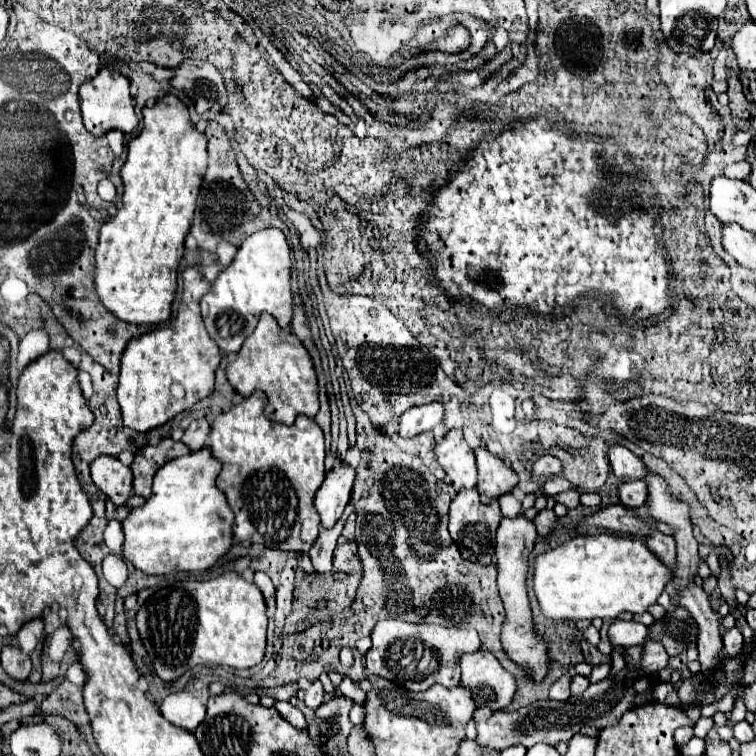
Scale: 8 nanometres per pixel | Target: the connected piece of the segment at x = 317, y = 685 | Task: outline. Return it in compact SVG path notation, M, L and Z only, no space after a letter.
M314 681L312 687L306 691L306 699L304 703L310 707L310 709L318 709L324 701L324 689L322 689L322 683L320 681Z

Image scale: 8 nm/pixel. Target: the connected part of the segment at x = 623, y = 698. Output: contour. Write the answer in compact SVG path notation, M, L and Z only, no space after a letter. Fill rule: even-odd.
M648 639L642 645L642 659L638 665L630 667L626 665L622 671L618 671L614 677L606 677L594 685L590 685L580 697L570 697L568 701L536 701L532 705L526 705L518 711L496 711L492 717L488 717L482 723L476 723L478 729L478 737L476 741L480 745L488 745L492 749L506 749L510 745L524 745L524 747L532 747L536 743L546 743L556 747L560 741L570 741L570 737L574 737L578 731L582 731L584 727L612 727L616 725L616 721L620 721L620 717L634 707L634 699L636 699L636 691L634 691L634 681L638 681L644 675L656 675L658 671L668 667L668 653L664 649L664 645L660 645L658 641Z

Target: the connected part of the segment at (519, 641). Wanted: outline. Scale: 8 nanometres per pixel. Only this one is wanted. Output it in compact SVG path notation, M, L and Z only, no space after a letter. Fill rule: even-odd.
M524 515L516 519L502 519L498 533L496 533L496 559L498 559L498 591L504 603L504 623L502 623L502 647L510 661L520 665L534 683L540 683L550 669L550 655L548 655L548 641L536 633L528 591L526 591L526 575L528 575L528 557L536 545L536 527Z

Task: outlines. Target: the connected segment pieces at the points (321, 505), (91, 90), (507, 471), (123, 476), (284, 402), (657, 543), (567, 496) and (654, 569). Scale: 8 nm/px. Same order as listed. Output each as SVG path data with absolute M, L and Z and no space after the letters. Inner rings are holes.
M340 463L338 467L326 473L326 479L314 499L314 505L320 513L324 529L330 529L344 513L350 501L354 477L356 477L356 471L346 463Z
M102 67L94 79L80 85L78 95L80 95L84 125L92 135L100 137L112 129L118 129L122 133L132 133L138 127L138 117L130 97L130 81L120 71Z
M484 447L476 449L476 461L478 461L478 493L486 505L488 501L502 497L516 487L518 475L514 473L514 469L506 467L504 461L492 455L488 449Z
M102 455L92 463L94 485L114 503L124 505L132 495L132 471L116 457Z
M262 313L256 331L250 337L246 337L246 341L244 341L242 349L238 351L238 355L234 357L234 361L228 363L226 375L228 375L230 385L242 397L252 395L254 391L266 393L266 397L268 397L266 417L270 421L292 425L296 415L302 413L302 415L314 417L320 409L318 379L316 379L316 371L314 371L310 353L306 351L306 347L302 345L302 341L296 335L280 329L278 321L270 313ZM302 377L304 377L304 385L300 385ZM300 387L304 387L304 393L302 393L304 397L300 397Z
M648 533L646 545L648 545L670 569L676 567L676 541L674 541L672 535Z
M576 489L564 491L564 493L558 493L558 495L546 495L544 491L540 491L540 495L544 495L546 499L548 499L548 497L552 497L554 501L564 503L568 509L574 509L574 507L578 507L578 505L580 505L580 493Z
M616 533L600 535L578 535L560 547L546 551L536 557L534 571L534 591L540 603L542 613L552 619L616 619L622 611L644 613L650 605L656 603L664 587L672 581L672 571L644 545L642 539L622 537Z

